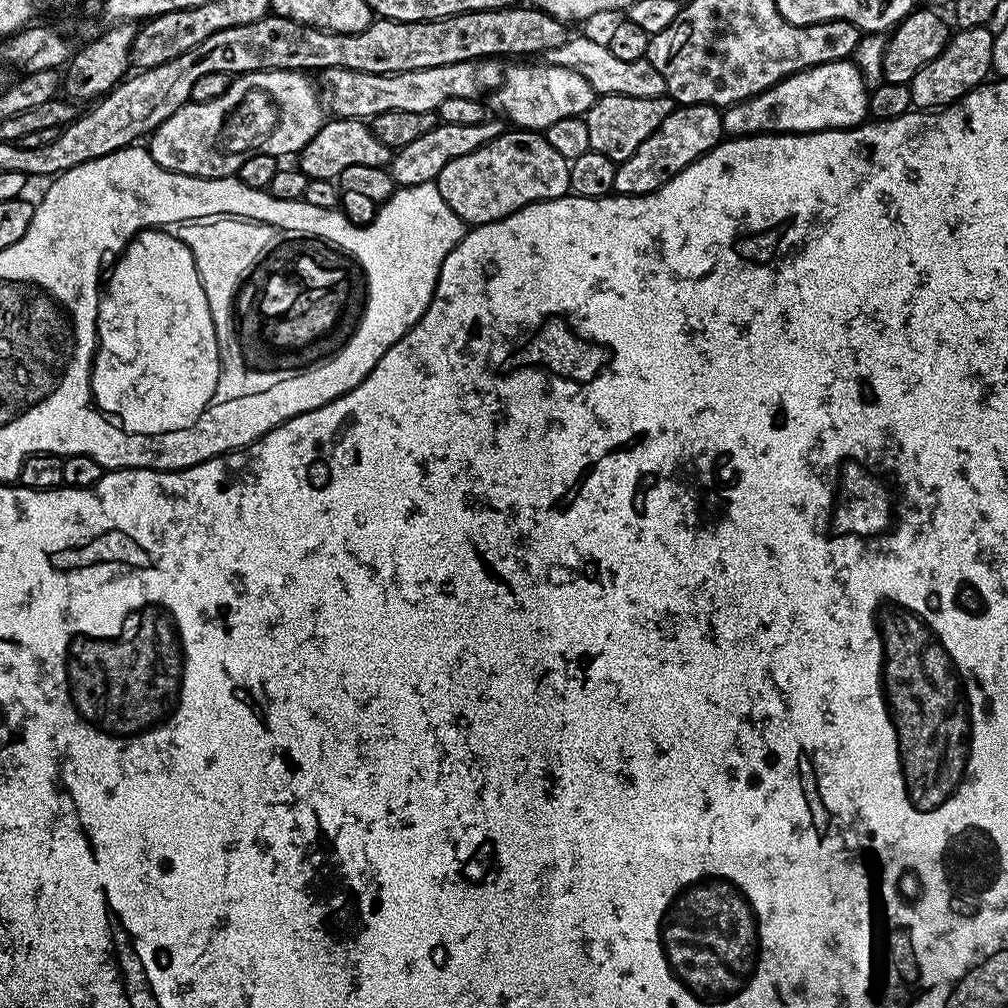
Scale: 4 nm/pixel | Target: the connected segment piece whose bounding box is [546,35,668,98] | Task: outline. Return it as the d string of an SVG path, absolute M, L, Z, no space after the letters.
M573 35L558 50L550 50L546 53L547 63L557 64L563 68L574 70L574 74L582 74L586 82L590 82L592 89L605 96L610 94L626 94L634 98L658 98L668 91L664 76L654 70L649 60L642 59L638 62L621 62L610 54L607 43L591 40L588 36Z

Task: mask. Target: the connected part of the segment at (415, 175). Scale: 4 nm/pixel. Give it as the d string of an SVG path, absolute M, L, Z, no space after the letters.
M488 118L484 123L474 126L450 126L437 122L434 130L422 134L422 138L414 138L414 142L409 142L408 145L393 151L391 161L387 165L388 173L392 176L393 182L402 188L431 184L436 181L438 174L442 174L442 166L446 166L448 163L454 162L454 158L462 158L462 154L470 154L481 148L483 144L489 144L491 140L498 138L502 131L502 124L499 119L496 120Z

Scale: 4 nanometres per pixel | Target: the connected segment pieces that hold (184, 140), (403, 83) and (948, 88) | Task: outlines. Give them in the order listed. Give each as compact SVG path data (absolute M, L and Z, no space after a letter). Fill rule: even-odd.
M286 70L245 72L235 77L227 90L218 94L218 98L210 98L210 102L189 102L170 114L170 118L166 118L166 122L162 122L162 126L151 133L146 144L148 153L154 158L154 162L158 162L158 166L178 174L207 180L221 180L224 176L235 177L240 167L230 160L230 154L226 152L226 140L230 136L228 120L234 118L240 122L246 116L250 124L242 126L244 134L238 132L238 136L232 138L236 142L244 140L238 142L238 146L248 142L248 150L253 154L270 154L277 158L288 156L291 152L292 155L299 154L306 142L310 142L310 138L318 134L326 119L312 80L311 75ZM222 124L226 126L224 148L220 146L220 142L216 142Z
M489 58L426 70L394 72L390 76L330 68L323 73L322 79L332 91L332 108L337 117L371 118L383 112L436 112L446 98L480 98L491 94L503 82L504 68L499 59Z
M991 27L961 28L953 31L948 37L946 50L938 54L918 74L914 74L912 83L908 85L913 109L939 110L955 104L967 92L974 91L989 79L992 72L992 55L996 37Z

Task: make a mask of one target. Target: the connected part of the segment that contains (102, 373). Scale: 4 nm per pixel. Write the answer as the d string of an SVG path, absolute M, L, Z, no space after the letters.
M180 216L180 220L156 220L156 224L148 224L148 234L144 234L136 240L136 244L130 248L128 256L124 258L124 262L120 264L120 268L114 274L114 280L108 288L108 296L102 306L104 314L100 316L102 346L100 346L100 356L98 356L98 364L96 364L94 388L98 392L96 394L98 398L96 416L100 416L100 420L104 420L104 424L108 424L108 428L116 428L116 432L120 432L120 436L140 436L140 440L154 440L154 430L156 430L156 414L154 412L156 410L162 410L162 428L166 426L166 422L172 424L172 420L174 420L176 428L186 426L198 416L200 408L212 394L212 388L216 382L216 348L214 348L214 340L212 340L212 326L210 326L210 318L208 318L208 310L206 310L204 292L200 290L200 274L194 270L196 266L198 266L198 254L194 252L194 246L186 238L182 238L182 216Z

